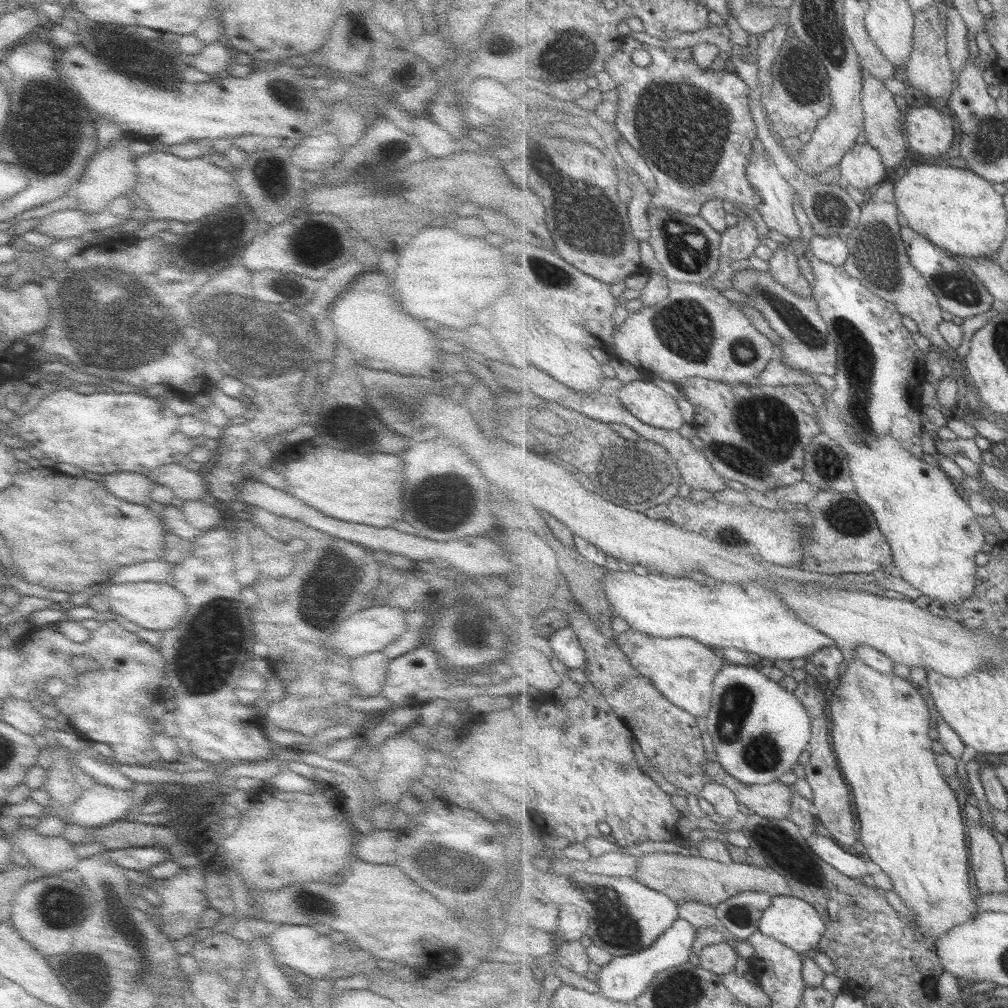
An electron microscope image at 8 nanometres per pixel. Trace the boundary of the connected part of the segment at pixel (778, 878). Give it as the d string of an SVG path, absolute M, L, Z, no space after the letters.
M652 852L639 857L635 876L647 888L670 896L676 903L701 902L716 907L737 893L747 891L768 892L775 895L791 895L785 877L775 872L770 866L757 867L741 861L739 855L730 863L709 860L701 856L683 856L677 852Z

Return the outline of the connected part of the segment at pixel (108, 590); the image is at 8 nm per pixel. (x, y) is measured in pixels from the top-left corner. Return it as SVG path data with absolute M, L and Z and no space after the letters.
M133 582L128 584L107 584L104 591L109 600L111 611L121 614L123 618L139 624L141 628L164 632L175 628L185 615L187 602L181 592L177 592L171 584L153 582Z

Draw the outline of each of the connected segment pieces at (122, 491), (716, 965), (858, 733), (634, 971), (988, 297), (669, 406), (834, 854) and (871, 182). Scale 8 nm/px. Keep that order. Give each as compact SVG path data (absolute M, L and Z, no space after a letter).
M115 473L103 475L107 490L117 498L133 504L145 504L150 501L150 492L154 482L139 473Z
M723 940L719 944L705 946L699 954L700 966L711 973L727 974L735 970L739 954L732 942Z
M853 658L849 662L845 661L846 669L840 676L839 686L833 689L829 694L829 720L832 726L832 741L834 751L836 752L838 763L844 773L844 777L848 781L848 785L852 788L853 801L855 803L855 815L859 823L859 838L866 848L869 859L884 871L892 881L893 891L898 895L904 905L912 912L912 921L916 923L916 930L926 936L937 941L940 936L945 936L954 928L971 922L978 915L978 906L975 906L975 894L971 890L971 876L969 876L969 860L970 852L967 848L967 826L961 814L961 806L959 800L955 796L955 792L949 788L949 784L945 782L945 776L941 774L940 766L937 766L937 759L931 748L935 738L929 736L931 730L931 712L927 708L925 698L917 692L915 686L911 686L907 682L907 678L901 678L893 674L885 674L877 672L877 669L869 668L863 660Z
M677 919L671 928L660 936L649 948L635 954L615 956L607 964L601 966L597 974L597 982L600 986L601 995L616 1001L635 1002L636 998L646 991L653 979L668 968L681 966L691 960L691 951L698 935L698 928L688 920Z
M908 226L901 228L901 236L907 246L912 265L928 280L944 310L965 319L998 307L995 297L988 291L981 279L978 279L971 267L960 263L954 255L938 248Z
M652 379L625 384L617 392L617 397L629 412L649 426L678 431L686 423L676 398L659 388Z
M811 834L807 840L813 852L816 852L824 862L833 865L849 878L863 880L869 887L874 886L875 880L869 874L870 871L867 870L867 864L863 858L853 855L851 850L844 848L835 839L827 836Z
M868 143L856 144L845 154L841 163L841 174L846 184L858 189L866 196L883 184L887 167L881 154Z

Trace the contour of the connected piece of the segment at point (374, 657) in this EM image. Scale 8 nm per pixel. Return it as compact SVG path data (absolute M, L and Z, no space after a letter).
M369 652L350 660L350 677L359 699L381 694L389 661L383 652Z

